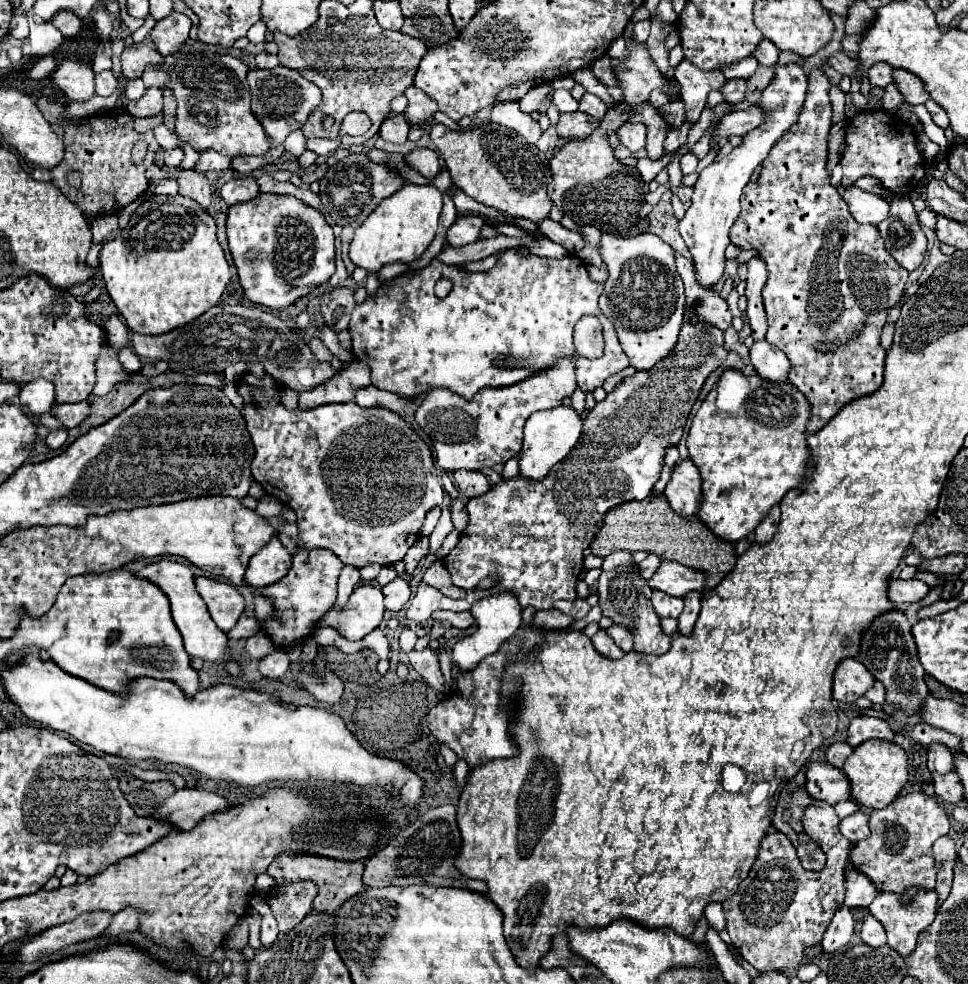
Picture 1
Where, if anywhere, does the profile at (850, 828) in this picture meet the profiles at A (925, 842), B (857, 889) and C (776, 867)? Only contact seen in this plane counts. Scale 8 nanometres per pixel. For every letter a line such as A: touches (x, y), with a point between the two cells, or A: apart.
A: touches (869, 831)
B: apart
C: touches (843, 834)

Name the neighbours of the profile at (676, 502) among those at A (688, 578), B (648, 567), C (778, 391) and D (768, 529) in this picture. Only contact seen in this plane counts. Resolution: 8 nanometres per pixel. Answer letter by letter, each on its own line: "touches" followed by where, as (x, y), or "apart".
A: apart
B: apart
C: touches (701, 484)
D: apart

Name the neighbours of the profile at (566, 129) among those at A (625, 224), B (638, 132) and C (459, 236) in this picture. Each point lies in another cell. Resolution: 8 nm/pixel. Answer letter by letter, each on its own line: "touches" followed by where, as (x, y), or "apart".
A: touches (586, 137)
B: apart
C: apart

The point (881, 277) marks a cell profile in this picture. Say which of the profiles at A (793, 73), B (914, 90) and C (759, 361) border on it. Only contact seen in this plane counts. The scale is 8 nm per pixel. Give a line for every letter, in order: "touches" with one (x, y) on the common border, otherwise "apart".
A: touches (790, 125)
B: apart
C: touches (783, 353)

